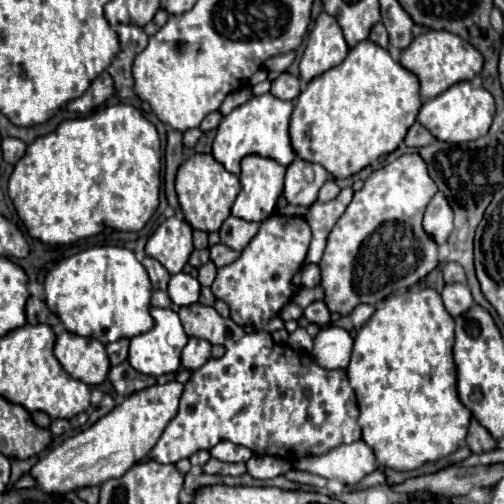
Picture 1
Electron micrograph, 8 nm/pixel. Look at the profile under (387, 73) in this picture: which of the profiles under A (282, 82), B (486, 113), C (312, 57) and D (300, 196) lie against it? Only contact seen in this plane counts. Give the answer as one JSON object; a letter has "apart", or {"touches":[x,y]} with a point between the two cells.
{"A":{"touches":[299,94]},"B":{"touches":[419,110]},"C":{"touches":[328,69]},"D":{"touches":[315,163]}}

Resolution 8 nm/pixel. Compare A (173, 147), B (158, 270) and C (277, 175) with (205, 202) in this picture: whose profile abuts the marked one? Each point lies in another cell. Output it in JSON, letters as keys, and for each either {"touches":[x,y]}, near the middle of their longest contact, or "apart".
{"A":{"touches":[175,190]},"B":"apart","C":{"touches":[237,194]}}

